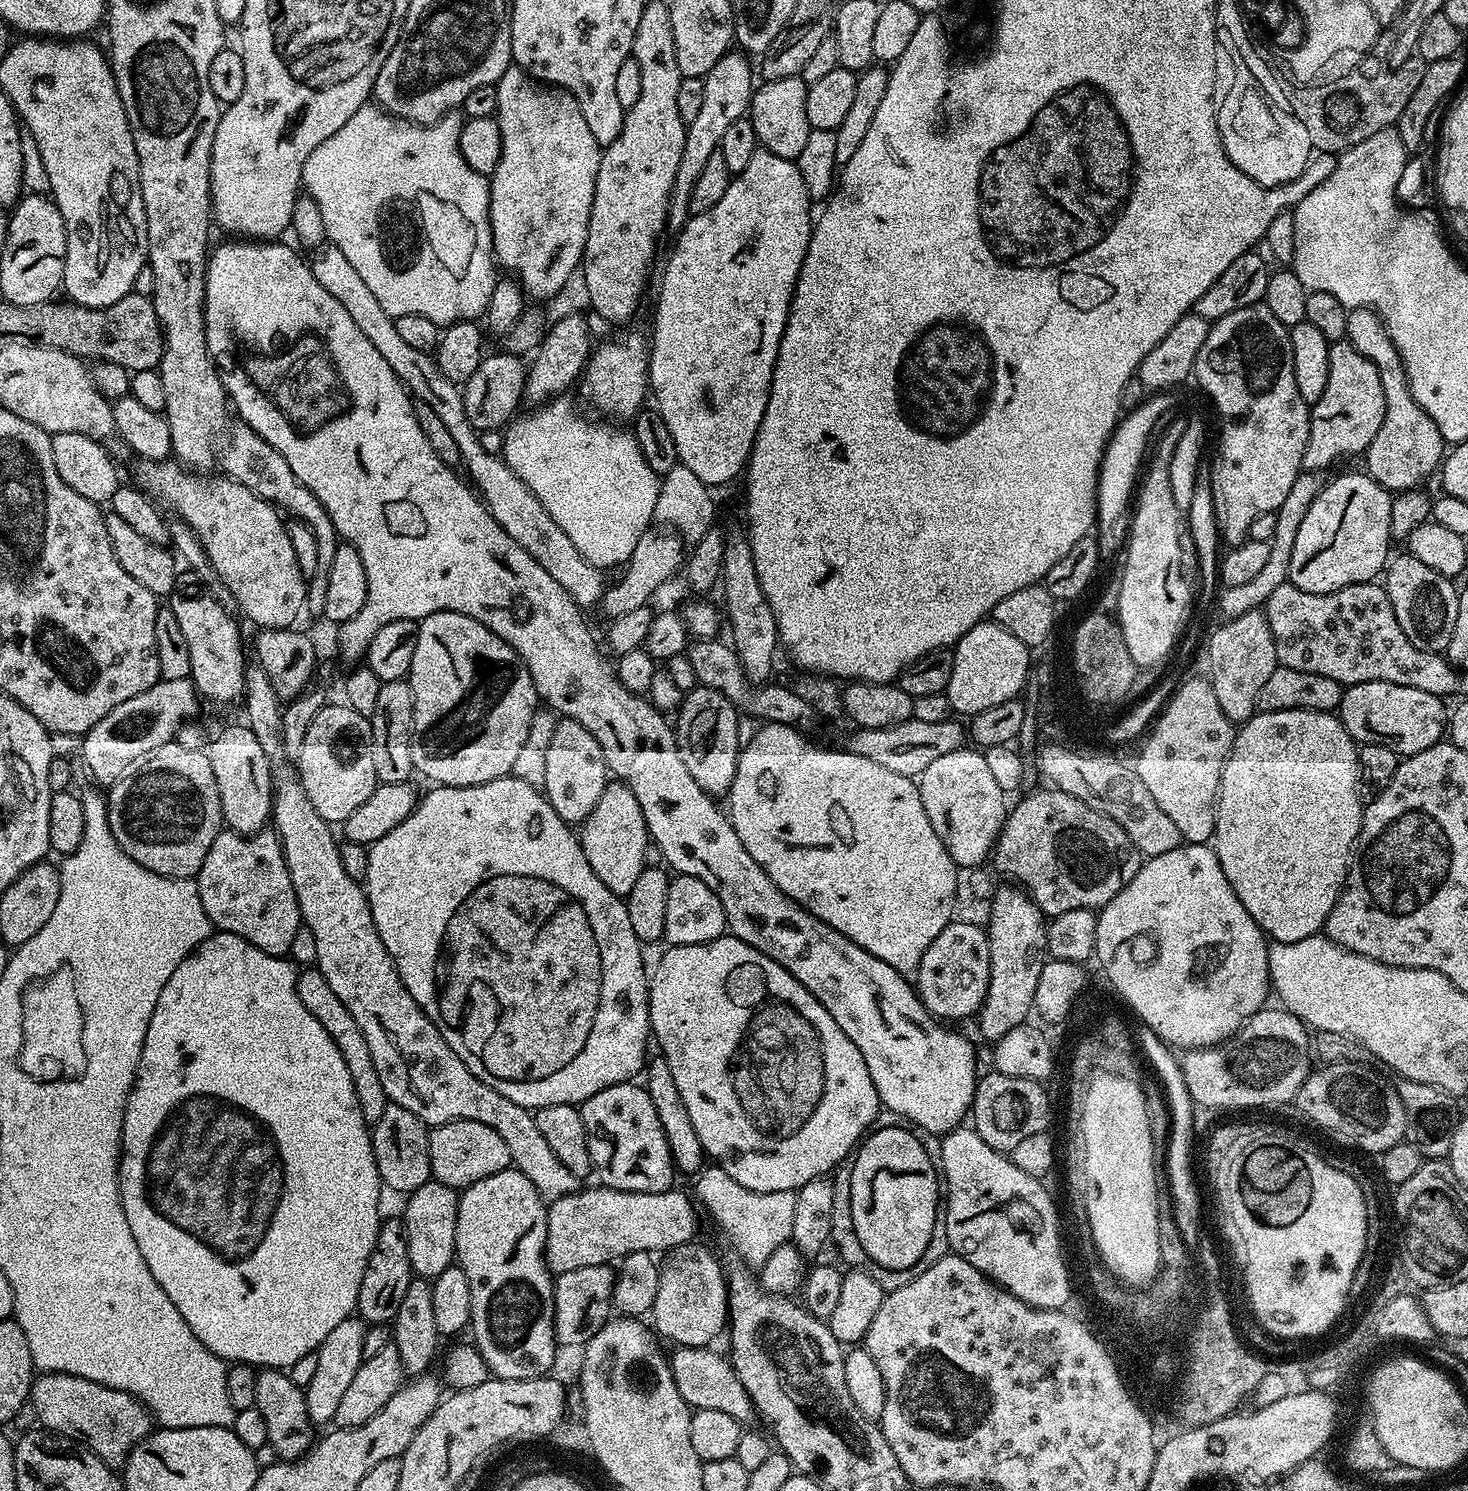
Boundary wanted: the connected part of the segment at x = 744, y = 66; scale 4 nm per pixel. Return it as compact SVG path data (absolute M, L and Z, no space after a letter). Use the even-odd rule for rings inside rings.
M729 50L723 58L705 74L704 78L704 96L702 107L698 113L698 118L690 122L684 129L684 145L682 146L682 159L678 162L678 174L674 174L674 186L672 187L672 197L668 199L668 222L667 231L672 234L679 233L689 218L688 207L690 206L690 194L694 194L694 182L698 182L699 175L702 174L706 162L710 162L710 154L719 152L722 137L726 135L726 130L730 127L730 122L738 122L749 115L752 106L752 93L754 83L752 84L752 72L754 76L754 64L748 60L749 57L740 50Z

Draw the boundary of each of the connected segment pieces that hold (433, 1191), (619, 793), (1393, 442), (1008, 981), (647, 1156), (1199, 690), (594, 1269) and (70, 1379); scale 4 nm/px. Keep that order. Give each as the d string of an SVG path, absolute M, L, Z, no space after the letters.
M427 1180L418 1190L407 1197L402 1223L404 1237L408 1239L410 1266L420 1278L434 1278L442 1270L453 1267L456 1255L456 1219L460 1197L457 1189L446 1186L437 1180Z
M619 782L607 784L602 790L602 798L598 798L598 806L594 806L594 810L590 810L584 823L579 825L578 839L586 854L586 862L590 862L590 870L598 874L606 890L610 890L615 896L621 898L628 897L638 874L642 874L642 870L646 867L644 859L646 848L650 843L646 818L642 818L642 806L638 806L638 798L634 798L634 790L630 790L630 786Z
M1372 308L1351 309L1346 318L1346 339L1360 354L1370 358L1374 366L1378 366L1382 394L1386 394L1386 414L1382 418L1382 426L1378 426L1378 434L1374 434L1374 442L1370 442L1366 453L1367 475L1393 494L1419 489L1423 485L1420 483L1441 467L1446 455L1446 441L1434 418L1430 418L1430 414L1426 414L1426 410L1422 410L1422 406L1414 400L1396 343L1379 314Z
M1005 883L1005 888L1002 886L997 887L990 899L990 906L992 909L989 910L988 924L986 923L986 933L988 935L989 942L989 958L992 965L990 966L989 976L989 988L988 993L985 996L984 1004L981 1006L978 1013L978 1021L980 1020L980 1032L985 1036L989 1042L995 1042L1002 1039L1006 1034L1010 1034L1010 1030L1014 1030L1014 1026L1025 1023L1033 1015L1034 1012L1034 990L1038 990L1038 974L1042 974L1042 966L1046 959L1046 949L1048 946L1048 930L1046 927L1046 917L1044 911L1037 906L1031 898L1028 897L1027 892L1024 891L1023 887L1017 886L1015 883Z
M636 1082L606 1086L579 1105L582 1126L588 1139L588 1158L594 1172L600 1175L599 1183L605 1188L617 1188L623 1192L667 1192L673 1187L672 1179L678 1176L675 1164L672 1163L670 1146L666 1142L666 1130L658 1120L658 1110L650 1102L647 1087L636 1085Z
M1207 679L1181 683L1151 725L1148 741L1141 746L1134 767L1146 790L1150 790L1150 798L1178 826L1181 841L1208 844L1215 837L1216 799L1220 797L1224 760L1235 737L1236 728L1222 714Z
M612 1264L582 1266L578 1270L561 1272L555 1277L556 1290L556 1343L587 1344L613 1315L612 1291L616 1285L616 1272Z
M45 1372L33 1379L30 1408L36 1411L37 1418L44 1423L41 1425L47 1431L56 1432L59 1436L66 1436L78 1444L83 1444L98 1456L103 1464L113 1470L123 1469L128 1455L132 1453L132 1448L147 1438L154 1428L152 1413L137 1396L131 1396L130 1393L122 1390L107 1388L98 1382L90 1382L90 1378L78 1378L74 1374L65 1372Z

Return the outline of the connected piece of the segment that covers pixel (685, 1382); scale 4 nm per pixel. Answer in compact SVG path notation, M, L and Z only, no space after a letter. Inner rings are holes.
M677 1347L671 1353L672 1377L678 1388L678 1394L686 1401L689 1408L695 1410L722 1410L722 1414L730 1414L730 1418L747 1422L754 1416L752 1399L742 1386L742 1378L732 1369L731 1359L727 1355L719 1356L711 1347L685 1348Z

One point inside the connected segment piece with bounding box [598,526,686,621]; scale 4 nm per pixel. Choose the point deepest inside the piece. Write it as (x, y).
(659, 555)

